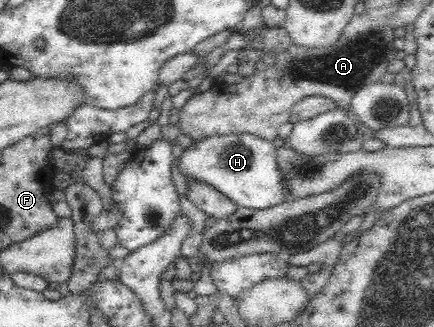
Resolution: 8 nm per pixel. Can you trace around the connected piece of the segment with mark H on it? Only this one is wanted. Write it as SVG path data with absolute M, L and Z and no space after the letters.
M229 134L202 140L194 140L190 147L182 150L179 169L185 179L200 180L222 195L230 198L237 206L252 209L266 209L288 200L288 190L282 184L282 174L276 161L276 148L272 142L251 134Z

